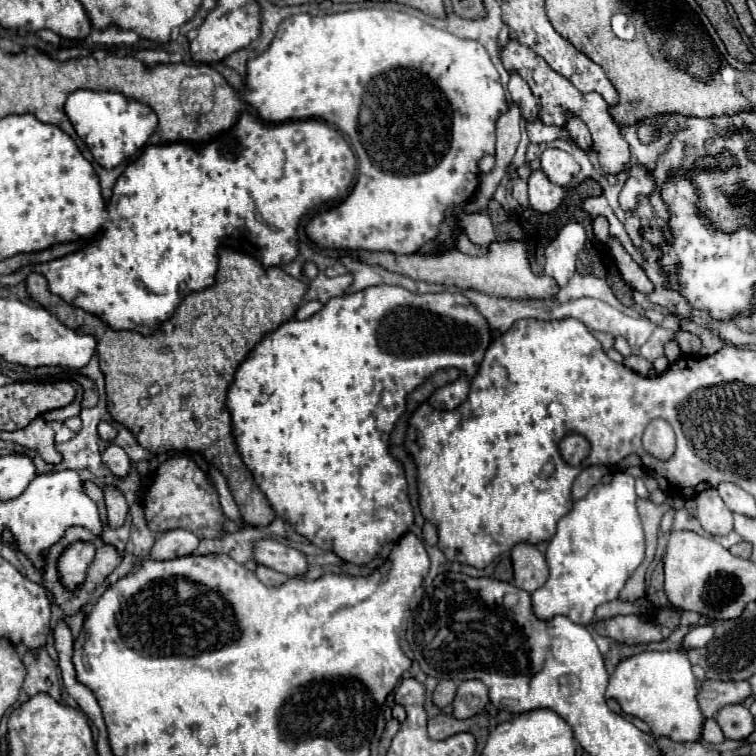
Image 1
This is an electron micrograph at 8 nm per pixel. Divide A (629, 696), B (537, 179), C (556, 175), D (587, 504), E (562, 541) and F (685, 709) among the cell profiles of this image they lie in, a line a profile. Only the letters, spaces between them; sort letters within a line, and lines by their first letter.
A F
B
C
D E

